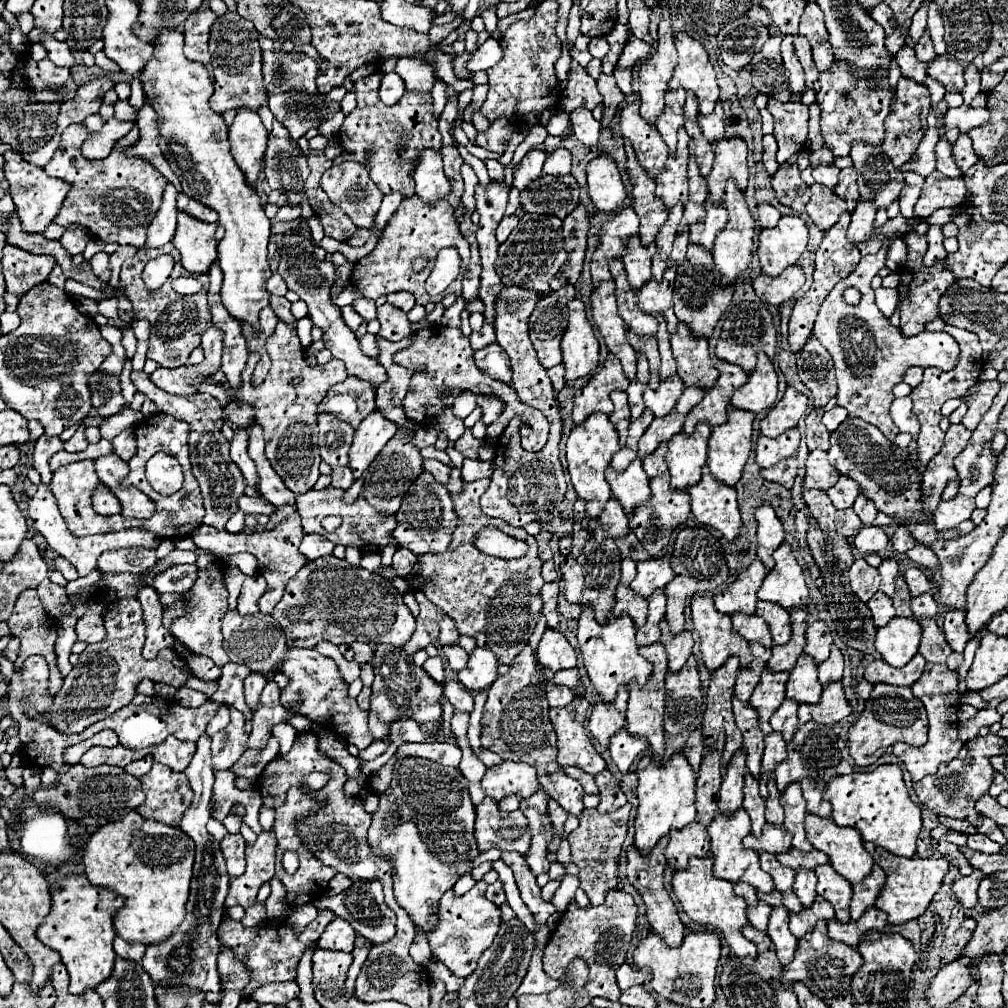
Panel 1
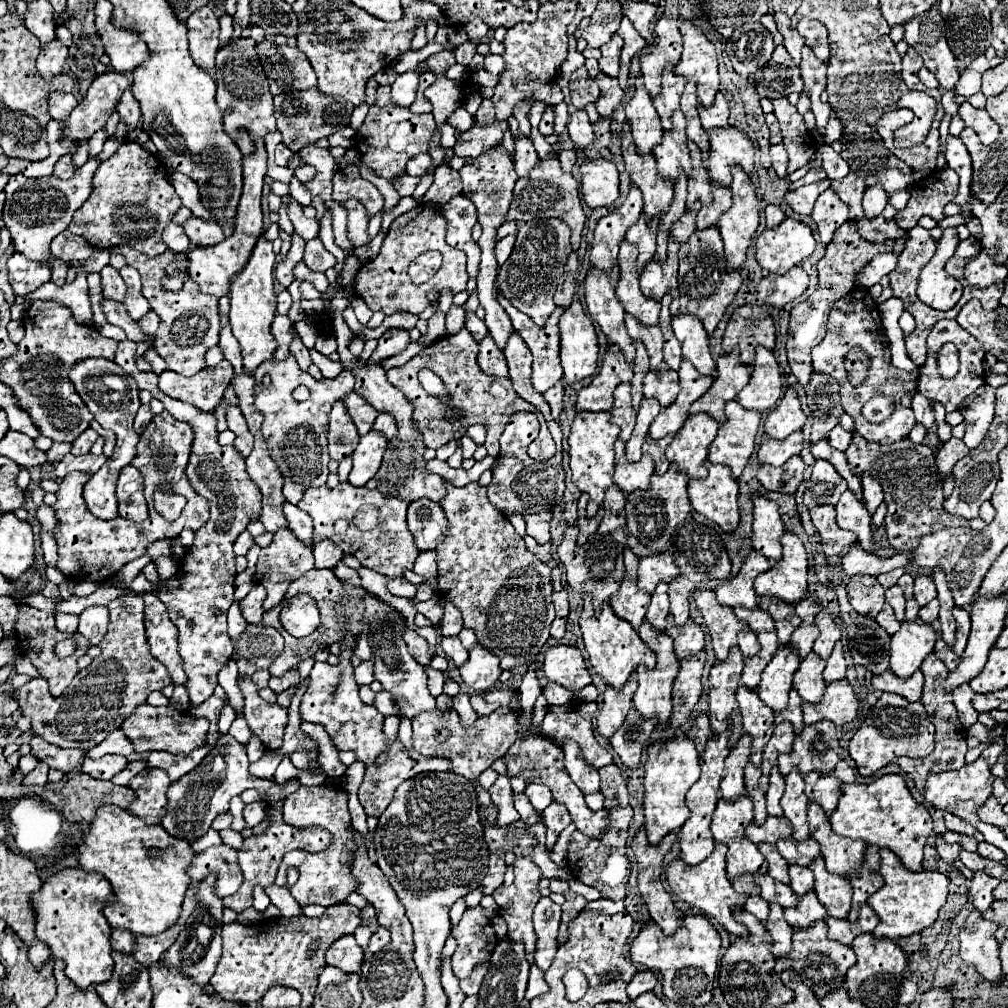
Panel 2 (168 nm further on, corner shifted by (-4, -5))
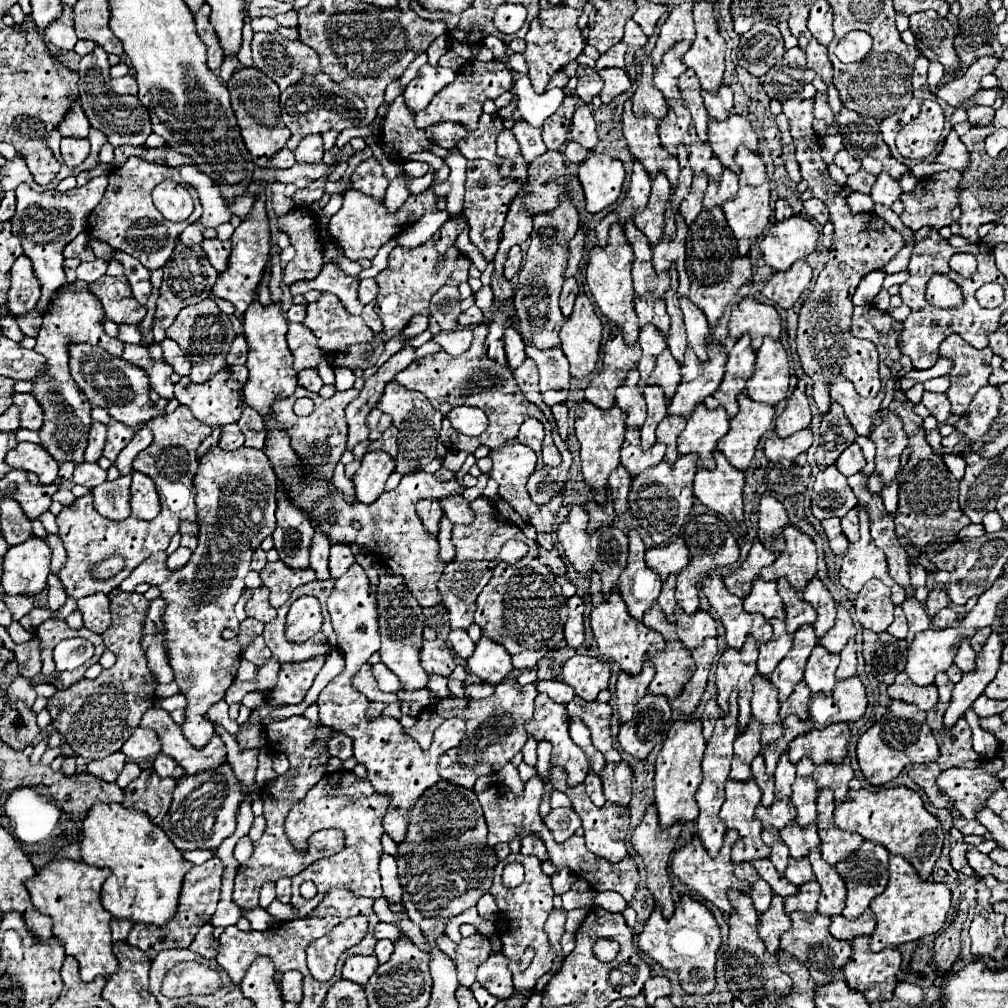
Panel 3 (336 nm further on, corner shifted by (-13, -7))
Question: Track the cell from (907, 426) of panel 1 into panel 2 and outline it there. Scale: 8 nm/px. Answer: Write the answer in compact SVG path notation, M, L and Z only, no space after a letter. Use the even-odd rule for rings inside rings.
M915 394L913 396L913 404L911 410L915 412L915 420L921 422L925 428L931 428L935 422L935 414L933 414L933 400L925 398L923 394Z

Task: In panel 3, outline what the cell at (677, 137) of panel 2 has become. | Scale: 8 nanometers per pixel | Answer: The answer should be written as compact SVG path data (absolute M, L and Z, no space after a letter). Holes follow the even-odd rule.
M682 100L670 102L668 104L668 116L658 128L662 146L668 150L668 154L676 156L680 144L688 146L688 142L690 142L690 124L692 124L692 118L690 118L688 108L682 104Z

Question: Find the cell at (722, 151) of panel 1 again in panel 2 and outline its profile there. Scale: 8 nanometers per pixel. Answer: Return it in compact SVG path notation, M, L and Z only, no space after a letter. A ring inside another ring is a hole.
M737 128L709 130L709 174L711 180L729 186L731 164L739 164L745 172L753 170L753 142Z

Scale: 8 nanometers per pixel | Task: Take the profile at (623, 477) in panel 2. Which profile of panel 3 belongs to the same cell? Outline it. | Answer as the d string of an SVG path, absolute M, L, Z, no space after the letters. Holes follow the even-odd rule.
M626 430L626 440L622 444L622 466L630 476L636 476L652 466L658 466L666 454L664 444L654 444L650 450L640 450L640 430Z

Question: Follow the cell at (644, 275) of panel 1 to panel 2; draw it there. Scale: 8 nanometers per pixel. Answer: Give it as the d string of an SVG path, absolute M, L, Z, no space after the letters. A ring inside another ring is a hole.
M641 216L639 222L633 224L633 226L627 230L627 236L625 236L625 238L627 238L631 244L635 244L637 250L639 250L639 258L637 258L637 268L639 268L639 270L643 270L645 264L653 260L657 220L659 220L659 218L653 218L653 222L647 222L645 216Z

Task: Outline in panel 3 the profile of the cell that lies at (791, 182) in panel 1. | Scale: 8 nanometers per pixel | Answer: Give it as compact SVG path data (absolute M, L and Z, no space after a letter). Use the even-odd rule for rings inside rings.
M816 198L806 200L806 202L804 202L804 210L806 210L806 214L808 214L810 218L814 218L820 226L824 226L824 224L830 220L828 208L826 208L820 200L816 200Z

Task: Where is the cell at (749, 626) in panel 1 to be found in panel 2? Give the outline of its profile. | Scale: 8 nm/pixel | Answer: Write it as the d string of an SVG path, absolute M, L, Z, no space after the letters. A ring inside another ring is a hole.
M737 606L737 608L733 608L733 610L735 610L735 614L739 616L739 620L743 620L743 622L747 622L747 624L751 626L751 630L753 630L755 634L759 634L759 632L773 632L773 630L775 630L773 618L771 618L769 614L765 614L765 610L761 610L759 606L753 608L753 610L745 610L745 608Z

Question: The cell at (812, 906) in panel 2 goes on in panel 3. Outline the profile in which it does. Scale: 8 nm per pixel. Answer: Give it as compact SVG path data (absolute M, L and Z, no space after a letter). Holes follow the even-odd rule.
M806 882L804 886L800 886L800 892L796 896L790 896L784 900L784 906L786 906L788 914L792 914L792 912L812 914L812 912L816 912L818 898L820 898L820 884Z

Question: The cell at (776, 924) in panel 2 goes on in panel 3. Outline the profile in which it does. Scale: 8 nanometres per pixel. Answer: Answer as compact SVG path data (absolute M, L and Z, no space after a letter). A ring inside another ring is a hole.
M774 896L768 912L760 916L760 936L770 954L776 954L780 948L780 936L792 926L788 914L784 912L784 898Z

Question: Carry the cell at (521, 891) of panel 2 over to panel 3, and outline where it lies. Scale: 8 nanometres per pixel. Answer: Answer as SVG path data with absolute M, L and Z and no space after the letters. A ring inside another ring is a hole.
M510 854L506 860L500 860L494 868L494 882L490 892L496 896L498 902L498 920L496 926L500 930L500 940L502 940L502 952L510 958L510 970L514 976L514 988L516 990L528 990L534 988L540 976L550 972L550 944L546 944L546 934L542 930L542 924L546 922L546 916L550 914L552 908L552 898L554 890L550 886L550 878L542 872L542 864L536 856L522 856L522 854ZM510 862L520 862L526 870L526 878L520 886L516 888L506 888L502 884L502 870ZM528 946L534 946L536 956L532 964L522 972L520 970L520 960L524 956L524 950Z

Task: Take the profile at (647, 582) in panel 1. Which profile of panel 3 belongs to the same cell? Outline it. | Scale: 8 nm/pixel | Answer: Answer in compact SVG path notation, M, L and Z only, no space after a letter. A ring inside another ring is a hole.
M681 537L675 538L668 546L656 546L646 550L646 564L658 572L662 580L670 574L680 574L688 566L690 554Z

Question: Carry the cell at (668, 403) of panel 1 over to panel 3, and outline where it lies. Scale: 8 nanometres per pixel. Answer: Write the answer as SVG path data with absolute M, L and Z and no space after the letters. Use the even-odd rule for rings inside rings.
M664 350L656 360L656 368L654 368L652 376L648 378L648 384L660 386L664 390L666 398L672 398L678 384L680 384L680 380L682 380L682 376L680 376L678 362L670 354L670 350Z

